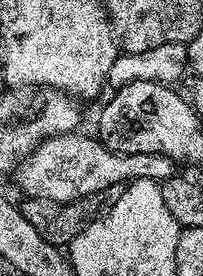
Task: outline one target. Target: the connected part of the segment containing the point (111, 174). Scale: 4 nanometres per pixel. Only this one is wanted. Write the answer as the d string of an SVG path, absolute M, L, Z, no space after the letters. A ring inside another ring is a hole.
M74 131L47 139L19 167L21 189L26 198L38 197L44 201L78 201L95 195L112 185L139 179L158 183L174 176L175 162L162 153L113 153L96 136L84 137Z

